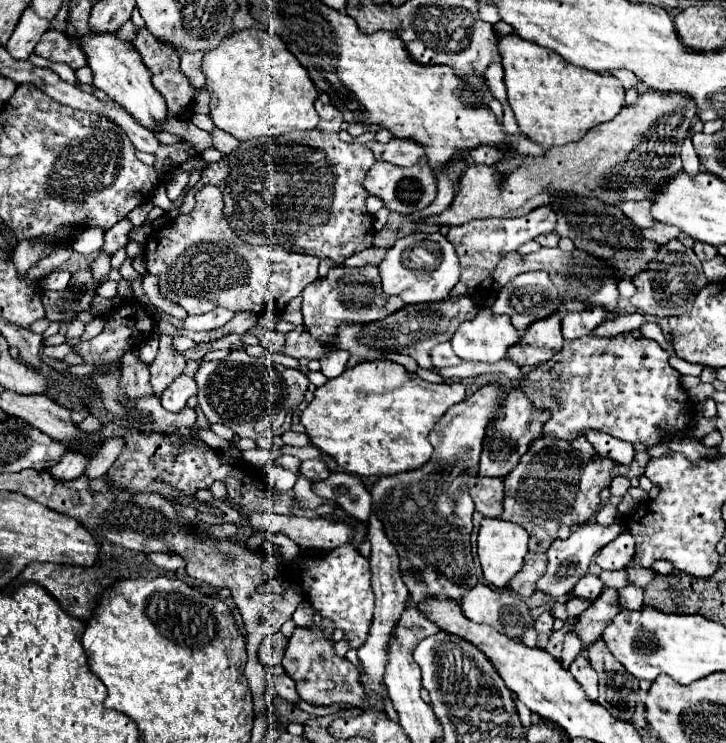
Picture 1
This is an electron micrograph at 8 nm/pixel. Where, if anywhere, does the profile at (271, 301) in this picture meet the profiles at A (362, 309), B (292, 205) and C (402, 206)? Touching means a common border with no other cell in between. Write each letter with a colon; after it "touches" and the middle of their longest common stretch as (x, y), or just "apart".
A: touches (306, 286)
B: touches (223, 212)
C: apart

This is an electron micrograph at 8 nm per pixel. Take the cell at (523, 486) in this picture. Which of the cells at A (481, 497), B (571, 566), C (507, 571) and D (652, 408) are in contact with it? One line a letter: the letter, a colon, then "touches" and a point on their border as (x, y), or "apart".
A: touches (504, 497)
B: touches (550, 546)
C: touches (522, 526)
D: touches (561, 437)

